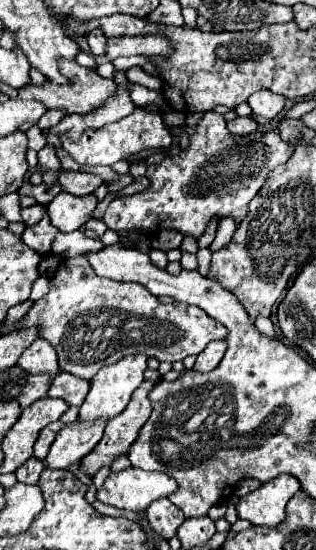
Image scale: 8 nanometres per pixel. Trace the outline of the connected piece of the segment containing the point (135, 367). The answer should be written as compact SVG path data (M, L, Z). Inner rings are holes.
M134 354L134 356L126 356L120 362L112 364L112 366L104 366L90 382L90 392L84 400L84 404L80 406L80 414L78 414L78 422L94 422L94 420L112 420L116 418L130 402L134 390L144 382L144 370L146 370L146 356L144 354Z

